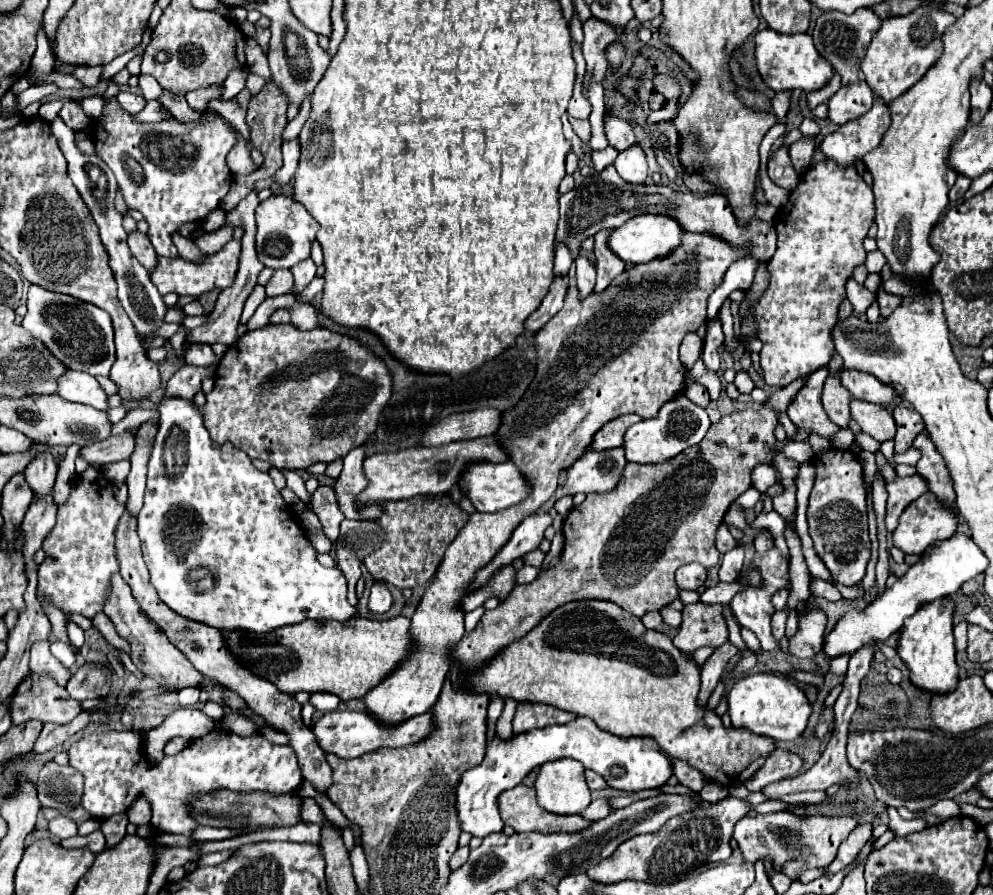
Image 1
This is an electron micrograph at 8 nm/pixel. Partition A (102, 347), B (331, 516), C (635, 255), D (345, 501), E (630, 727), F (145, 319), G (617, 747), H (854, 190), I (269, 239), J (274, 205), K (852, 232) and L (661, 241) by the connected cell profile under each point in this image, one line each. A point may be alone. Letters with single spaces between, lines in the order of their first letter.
A
B
C L
D
E
F
G
H K
I J

